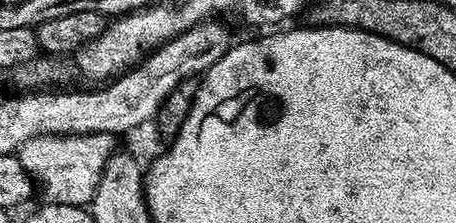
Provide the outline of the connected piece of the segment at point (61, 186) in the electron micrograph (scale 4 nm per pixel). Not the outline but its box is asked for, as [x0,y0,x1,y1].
[19,133,115,207]

